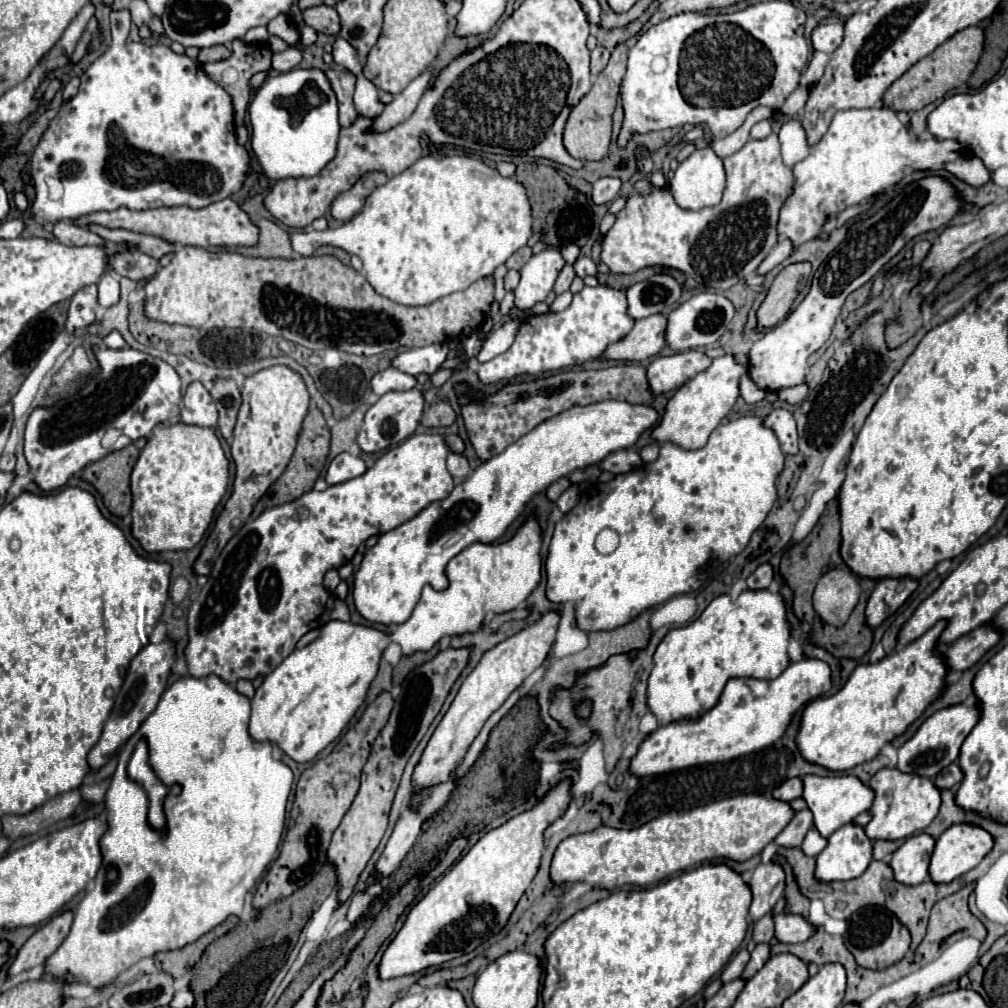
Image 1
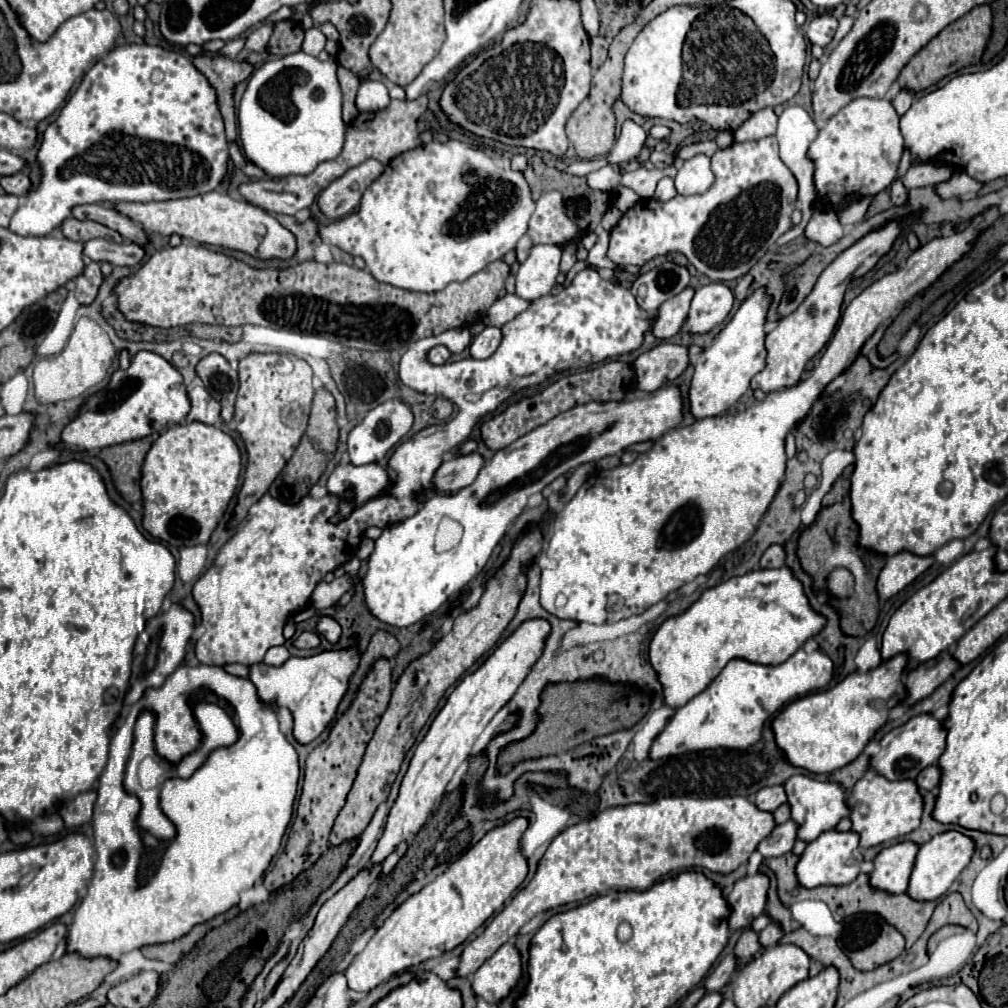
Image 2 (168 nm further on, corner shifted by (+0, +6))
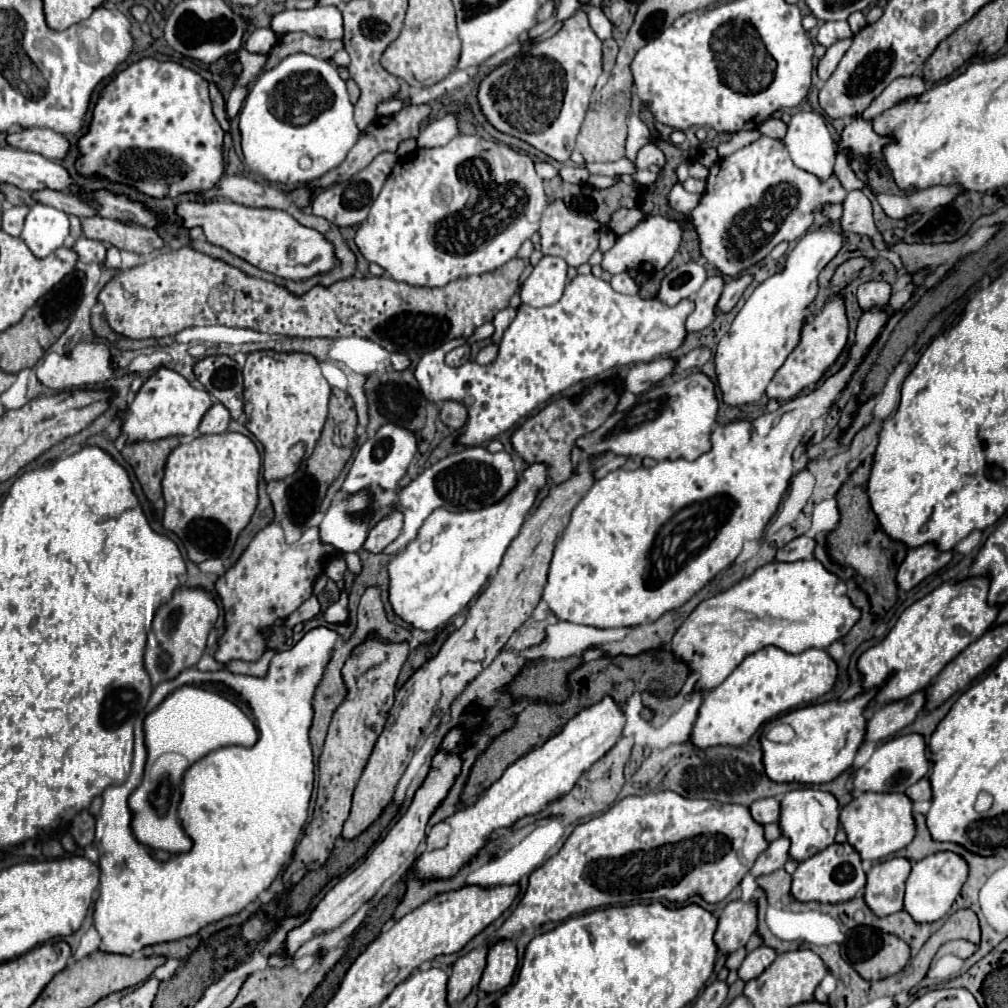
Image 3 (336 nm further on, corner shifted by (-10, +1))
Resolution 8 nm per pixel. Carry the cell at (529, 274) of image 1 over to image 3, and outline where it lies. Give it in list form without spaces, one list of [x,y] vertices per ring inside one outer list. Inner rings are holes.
[[[543,256],[521,286],[521,302],[529,306],[555,304],[567,284],[567,262],[557,256]]]

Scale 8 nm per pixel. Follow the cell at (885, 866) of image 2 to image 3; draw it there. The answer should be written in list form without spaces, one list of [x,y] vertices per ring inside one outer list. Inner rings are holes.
[[[889,858],[871,868],[865,884],[865,904],[877,914],[885,918],[903,910],[903,894],[905,880],[909,876],[911,862],[907,858]]]

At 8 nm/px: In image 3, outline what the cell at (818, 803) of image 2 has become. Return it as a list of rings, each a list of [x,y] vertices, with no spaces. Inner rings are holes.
[[[799,788],[791,790],[781,798],[781,814],[779,814],[781,836],[789,838],[789,858],[795,862],[803,862],[813,854],[825,850],[833,844],[833,838],[839,828],[839,806],[833,794],[815,790],[815,788]]]

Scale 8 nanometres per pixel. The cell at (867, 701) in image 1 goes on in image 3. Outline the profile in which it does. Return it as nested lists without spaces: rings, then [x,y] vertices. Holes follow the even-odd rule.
[[[875,690],[855,696],[847,702],[825,702],[805,708],[797,708],[773,724],[789,724],[795,730],[795,738],[789,744],[775,744],[761,738],[765,774],[773,782],[799,782],[799,784],[823,784],[835,780],[841,772],[851,768],[855,752],[865,738],[863,710],[873,700]]]

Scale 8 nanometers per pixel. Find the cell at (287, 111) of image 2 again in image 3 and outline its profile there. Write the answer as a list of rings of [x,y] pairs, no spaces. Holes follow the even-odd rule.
[[[291,54],[275,68],[257,76],[241,106],[239,130],[245,164],[269,182],[291,186],[313,182],[325,172],[337,168],[359,138],[359,128],[353,120],[353,104],[349,102],[345,82],[341,80],[337,68],[327,60],[319,60],[309,54]]]

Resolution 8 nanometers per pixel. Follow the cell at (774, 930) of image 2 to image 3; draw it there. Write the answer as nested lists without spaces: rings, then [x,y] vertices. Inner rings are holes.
[[[759,946],[755,948],[753,952],[749,952],[743,960],[743,964],[739,966],[737,974],[743,982],[749,982],[753,978],[757,978],[773,960],[777,958],[777,952],[773,948],[767,948],[767,946]]]

